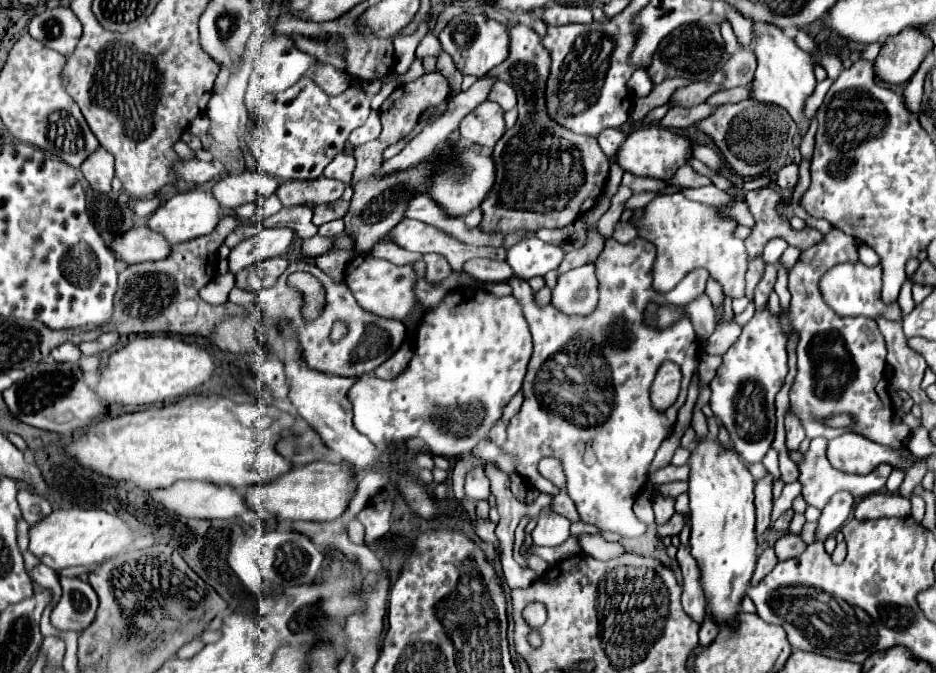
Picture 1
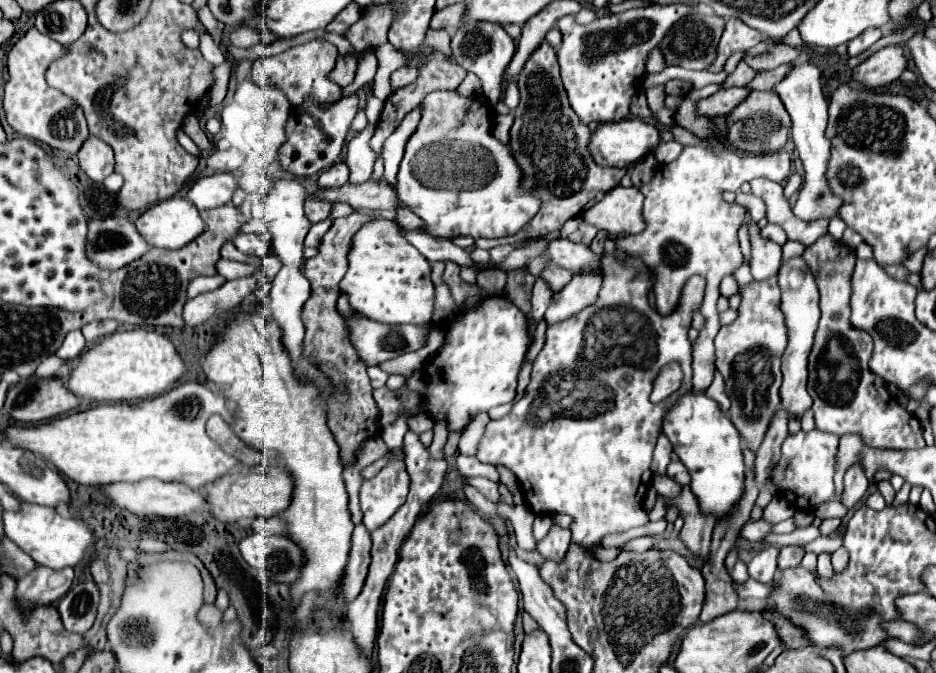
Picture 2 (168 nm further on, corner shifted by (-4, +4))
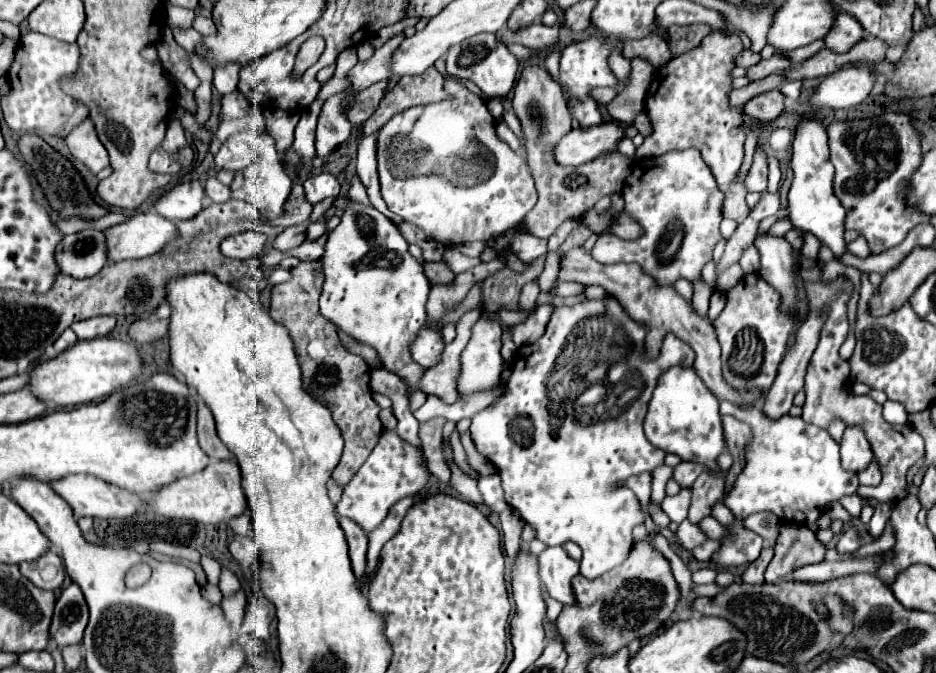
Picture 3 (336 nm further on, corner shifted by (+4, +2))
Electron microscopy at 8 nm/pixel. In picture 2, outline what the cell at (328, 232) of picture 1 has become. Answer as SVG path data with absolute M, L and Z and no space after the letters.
M330 219L312 225L310 231L308 231L308 235L306 235L304 245L306 245L306 247L318 247L320 241L322 241L322 237L324 237L324 233L326 233L330 227L332 227L332 221L330 221Z

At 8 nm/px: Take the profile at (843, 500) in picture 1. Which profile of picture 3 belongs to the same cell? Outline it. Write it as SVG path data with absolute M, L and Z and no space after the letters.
M846 427L840 441L842 467L852 473L860 473L872 459L870 443L862 431L862 427Z

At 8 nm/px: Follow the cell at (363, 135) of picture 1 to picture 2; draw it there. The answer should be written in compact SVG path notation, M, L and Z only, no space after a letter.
M366 125L358 131L346 145L346 165L350 167L350 183L364 183L374 171L376 153L370 149L370 139L374 135L374 125Z

